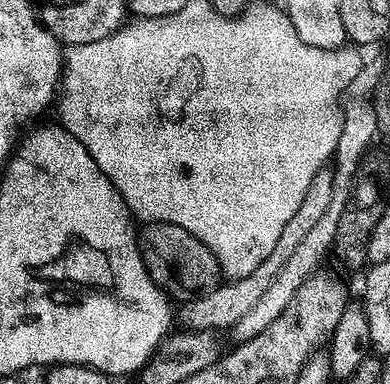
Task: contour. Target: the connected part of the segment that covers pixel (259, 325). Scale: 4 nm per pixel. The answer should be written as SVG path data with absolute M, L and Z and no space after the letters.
M333 165L331 172L333 186L332 196L329 197L328 208L325 209L325 213L321 216L320 220L313 225L312 231L308 232L308 236L301 241L301 244L297 245L296 252L285 261L285 265L281 267L281 271L274 278L273 284L265 289L264 296L231 329L231 335L234 335L236 342L240 343L245 340L252 340L262 330L267 329L285 311L290 301L296 296L297 289L320 268L321 263L319 263L319 259L323 258L327 253L329 255L330 251L334 248L338 222L341 221L341 215L351 202L353 189L359 175L351 171L351 177L353 179L347 179L347 187L339 187L338 167Z

